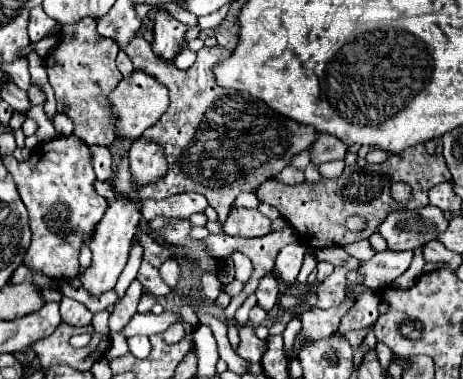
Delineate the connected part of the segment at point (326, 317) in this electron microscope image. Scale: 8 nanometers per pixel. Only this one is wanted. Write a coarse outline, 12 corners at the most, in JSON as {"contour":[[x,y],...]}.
{"contour":[[346,296],[336,308],[300,310],[302,332],[296,352],[304,338],[320,340],[338,330],[340,318],[354,302]]}

